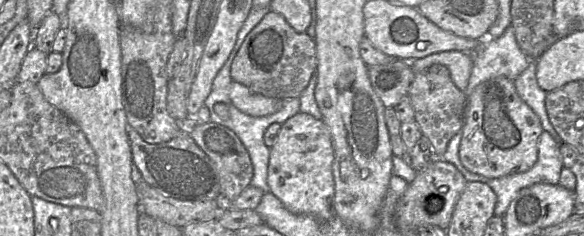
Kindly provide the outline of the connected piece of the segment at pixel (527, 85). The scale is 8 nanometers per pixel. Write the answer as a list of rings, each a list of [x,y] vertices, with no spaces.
[[[537,59],[530,60],[528,67],[515,80],[515,87],[521,99],[539,117],[543,130],[551,134],[555,141],[560,145],[563,142],[549,121],[545,107],[547,92],[538,85],[536,69]]]

